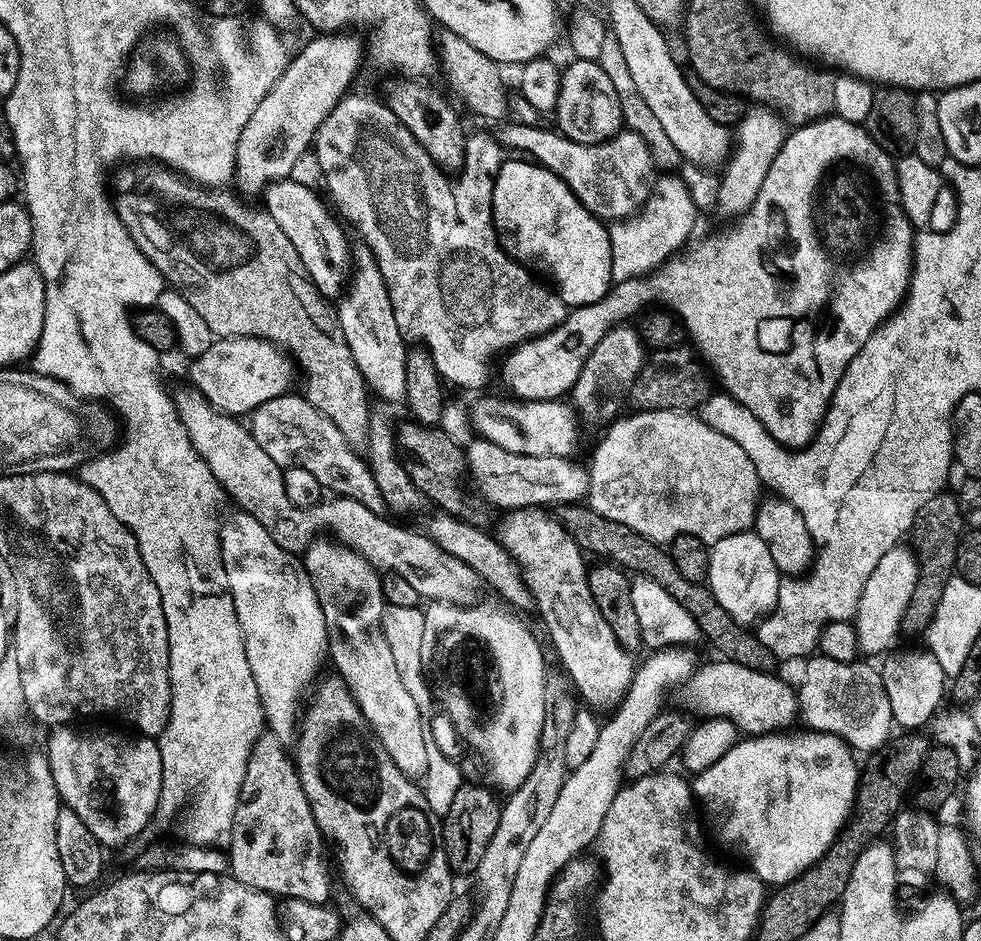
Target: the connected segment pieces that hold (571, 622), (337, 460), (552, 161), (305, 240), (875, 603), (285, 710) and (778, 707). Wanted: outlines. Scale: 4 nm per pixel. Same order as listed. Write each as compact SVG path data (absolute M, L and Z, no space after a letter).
M544 506L537 508L513 508L505 511L500 520L500 532L498 539L502 547L516 559L523 575L526 577L528 589L532 592L532 598L536 610L540 610L540 616L548 627L548 636L552 639L552 648L556 651L564 668L572 678L571 683L575 691L585 705L593 709L604 708L617 703L618 697L632 684L634 675L634 663L630 657L629 649L623 648L614 638L614 630L606 623L606 618L598 610L594 598L590 594L588 586L588 571L586 569L585 553L574 542L574 538L560 524L555 515L548 516L549 509Z
M285 394L262 402L250 413L250 431L254 442L274 458L280 468L301 468L318 478L321 489L328 488L340 498L362 502L370 510L385 511L386 505L374 482L367 459L347 445L346 439L334 422L320 413L303 395Z
M508 124L498 132L498 140L505 149L521 148L535 163L548 168L599 220L615 222L626 216L635 216L640 207L648 201L652 192L654 177L658 169L652 162L652 155L638 134L621 130L610 139L597 144L574 142L548 128L535 128L532 124Z
M296 178L276 180L264 189L262 193L262 201L265 202L263 202L264 209L274 218L294 244L298 256L300 256L300 260L304 264L307 276L315 284L321 295L327 298L337 297L343 291L352 264L350 243L348 244L346 234L339 222L324 206L317 194L306 185L292 179Z
M908 546L886 550L886 554L882 554L882 559L878 561L878 566L870 570L870 578L866 578L866 586L862 586L862 598L854 617L861 653L869 652L870 655L879 657L896 644L896 635L901 635L906 606L914 594L919 573L920 566L916 563L915 551Z
M240 509L232 512L220 526L227 588L246 646L246 662L250 662L254 686L258 686L267 731L287 742L298 732L298 717L306 700L304 687L321 675L320 659L325 659L328 642L326 618L303 559L283 550L253 515Z
M716 658L713 664L701 663L688 677L682 688L685 704L683 707L700 718L721 716L732 720L736 723L737 729L749 737L766 736L769 732L788 730L795 725L792 723L798 720L798 692L793 685L791 688L786 681L779 680L777 676L771 672L759 672L748 666L739 665L734 660Z

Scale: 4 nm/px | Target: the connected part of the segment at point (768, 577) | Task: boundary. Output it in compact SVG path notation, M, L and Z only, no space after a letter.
M755 530L730 534L710 545L706 585L734 623L752 626L763 620L776 607L781 579L782 574L770 554L770 546L762 542Z

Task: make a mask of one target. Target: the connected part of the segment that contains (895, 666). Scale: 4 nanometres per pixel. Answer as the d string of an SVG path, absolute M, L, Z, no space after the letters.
M898 650L889 651L881 663L881 676L886 686L887 697L890 700L893 721L904 730L918 730L935 717L939 704L946 696L946 677L941 663L927 650Z

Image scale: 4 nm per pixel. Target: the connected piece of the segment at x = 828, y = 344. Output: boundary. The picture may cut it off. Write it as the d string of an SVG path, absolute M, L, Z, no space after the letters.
M835 114L824 116L822 119L809 124L793 127L785 135L777 156L770 163L765 181L762 182L753 204L749 206L747 212L735 221L735 224L736 229L729 236L722 237L717 242L716 248L689 247L683 254L672 256L667 262L661 264L659 268L655 268L653 272L649 272L643 278L635 276L629 280L613 283L612 287L608 289L608 293L598 302L571 309L565 315L562 323L557 324L555 328L550 329L544 335L535 336L515 345L503 357L503 359L505 358L504 365L500 368L500 376L504 379L505 386L512 388L511 395L521 400L559 400L565 394L571 393L574 382L578 382L578 374L582 370L586 358L590 358L590 350L594 350L594 346L598 346L598 342L602 342L604 335L615 325L639 317L642 312L640 304L645 303L644 305L647 305L651 302L653 305L663 306L669 312L676 313L676 319L680 321L687 339L689 336L693 340L691 343L694 345L695 351L699 353L705 365L714 373L718 384L718 379L720 379L719 387L728 395L734 397L738 403L744 404L746 410L750 410L750 414L754 414L754 418L758 418L762 422L765 430L781 446L793 450L807 448L808 443L816 436L820 423L824 421L824 416L828 412L828 405L842 374L846 370L846 366L850 366L854 354L858 354L858 350L862 350L866 338L870 338L870 334L874 334L874 330L883 320L891 317L908 294L908 279L912 277L914 229L900 204L896 160L885 148L878 146L878 142L874 142L874 138L868 133L864 124L846 122L841 116Z

